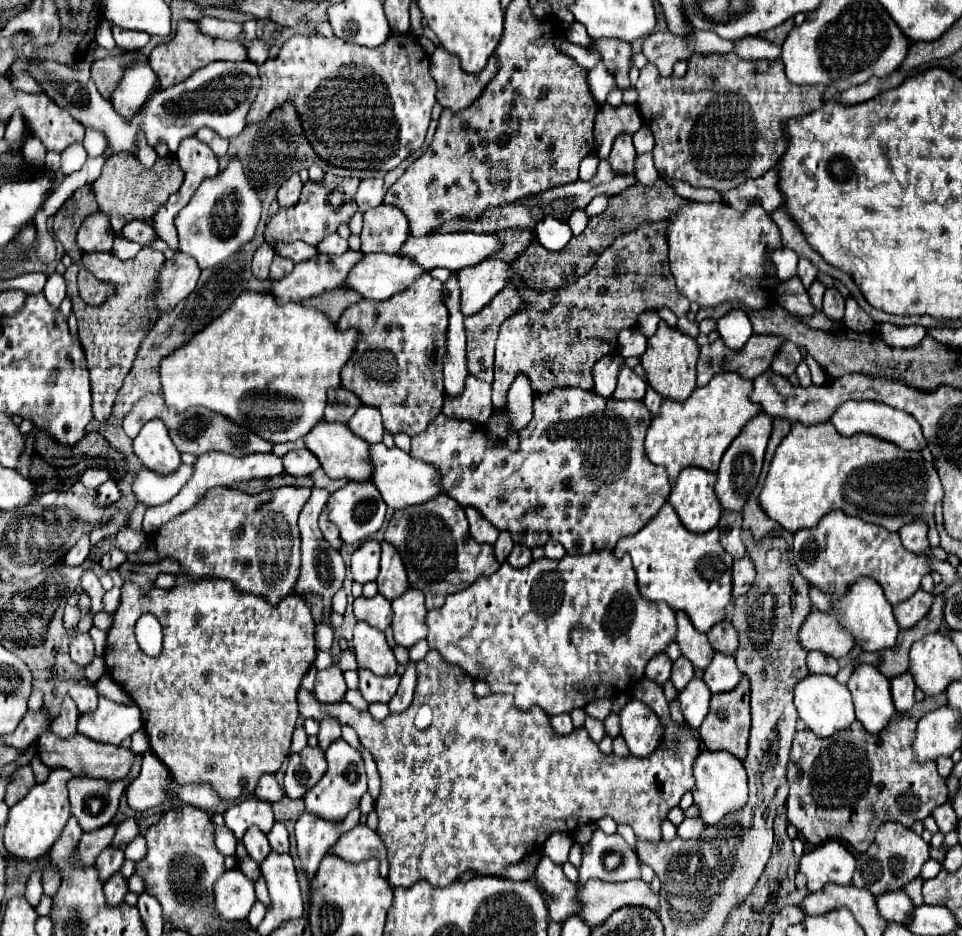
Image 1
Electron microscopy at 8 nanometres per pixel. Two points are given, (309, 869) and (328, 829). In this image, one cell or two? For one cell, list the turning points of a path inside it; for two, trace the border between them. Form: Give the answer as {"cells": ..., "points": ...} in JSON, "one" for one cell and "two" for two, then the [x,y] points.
{"cells":"one","points":[[317,833]]}

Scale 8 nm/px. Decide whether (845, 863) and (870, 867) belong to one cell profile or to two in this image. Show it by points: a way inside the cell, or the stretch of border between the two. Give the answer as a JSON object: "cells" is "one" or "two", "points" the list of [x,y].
{"cells":"two","points":[[852,884],[854,872],[856,871],[857,866],[857,857]]}

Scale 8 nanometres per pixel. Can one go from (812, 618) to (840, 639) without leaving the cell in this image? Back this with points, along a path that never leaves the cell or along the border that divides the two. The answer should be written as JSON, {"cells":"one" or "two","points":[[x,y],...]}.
{"cells":"one","points":[[825,633]]}

